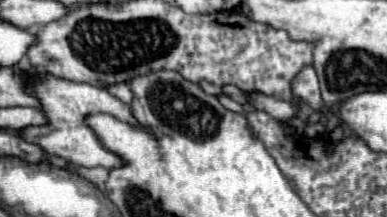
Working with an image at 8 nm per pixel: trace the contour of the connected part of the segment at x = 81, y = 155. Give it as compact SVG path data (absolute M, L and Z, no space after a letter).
M28 68L22 70L22 74L26 74L26 92L34 98L38 98L40 102L40 110L46 114L48 122L42 126L28 126L20 130L20 136L30 142L30 144L38 144L46 154L52 156L60 156L66 162L72 162L76 166L86 166L86 168L94 168L94 166L102 166L102 168L116 168L122 164L122 160L104 150L102 144L96 140L96 136L92 134L90 128L84 126L82 118L86 114L96 114L96 112L106 112L106 114L114 114L116 118L136 124L132 118L132 110L128 104L122 104L118 98L114 98L112 94L108 94L106 90L92 86L92 84L80 84L80 82L70 82L66 78L58 78L46 72L38 72L36 68Z

